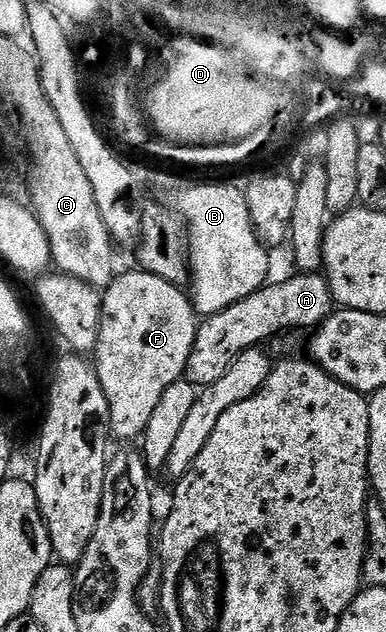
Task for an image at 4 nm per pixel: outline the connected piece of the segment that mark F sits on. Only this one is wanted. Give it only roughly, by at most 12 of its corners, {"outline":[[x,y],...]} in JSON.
{"outline":[[122,271],[95,367],[112,435],[144,433],[199,323],[178,285]]}

